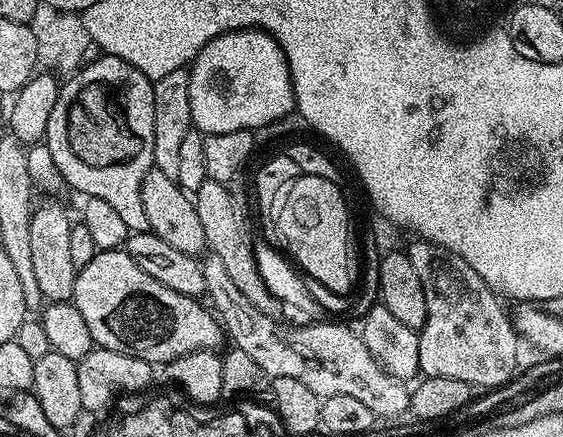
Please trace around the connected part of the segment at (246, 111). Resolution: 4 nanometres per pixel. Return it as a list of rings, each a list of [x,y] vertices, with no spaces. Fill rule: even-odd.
[[[235,29],[214,38],[193,59],[188,69],[190,79],[190,115],[201,133],[229,133],[239,129],[259,131],[263,125],[280,121],[293,112],[296,96],[292,90],[292,76],[288,60],[280,44],[262,29]]]

